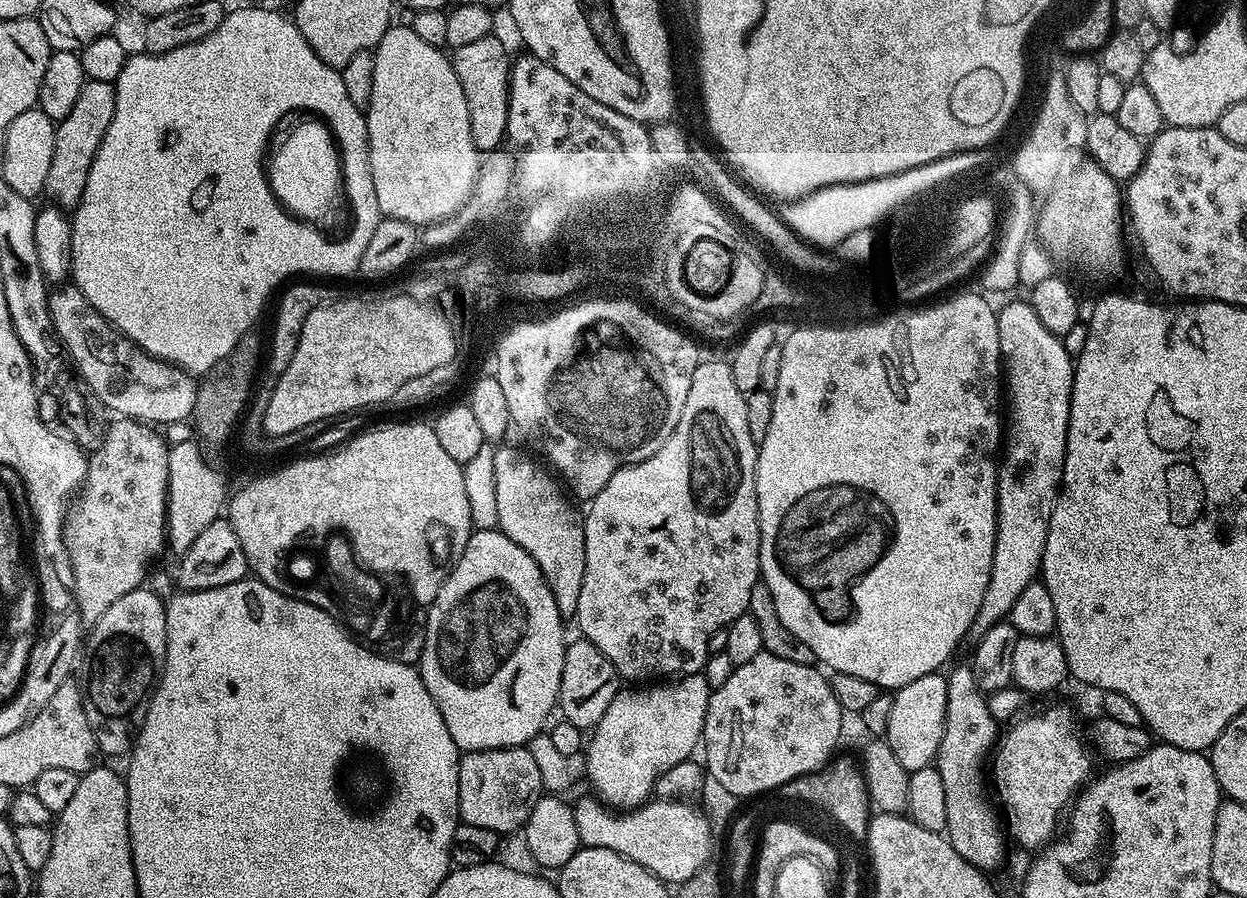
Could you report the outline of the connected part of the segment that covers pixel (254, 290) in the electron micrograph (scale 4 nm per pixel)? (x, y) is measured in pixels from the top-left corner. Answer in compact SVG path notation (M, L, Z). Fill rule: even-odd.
M236 8L225 15L224 21L218 26L218 30L214 30L214 34L210 34L206 38L202 38L196 44L187 44L186 46L178 46L178 50L166 50L165 52L149 52L147 50L141 51L141 56L136 54L129 55L128 61L122 66L122 74L118 74L118 78L115 80L116 85L116 101L114 102L114 118L110 118L110 130L106 130L106 134L102 138L102 146L98 146L98 154L94 154L94 166L90 166L90 178L86 178L86 190L82 194L80 204L74 210L74 215L71 217L72 221L72 270L70 273L71 279L74 284L80 288L81 294L88 300L89 306L93 308L102 318L109 321L113 328L116 328L126 339L130 339L139 347L141 350L146 351L151 356L155 356L159 360L164 360L168 364L175 364L179 368L183 368L185 372L191 374L206 374L208 373L216 363L220 360L225 360L234 350L234 346L244 337L247 332L253 331L256 319L260 316L260 311L264 308L264 303L268 300L268 295L272 291L275 293L277 289L281 287L289 278L296 278L299 272L313 272L313 277L324 278L320 276L348 276L351 272L355 273L359 269L360 263L362 262L362 253L366 251L367 244L370 243L370 238L374 234L374 226L378 226L378 222L382 218L380 215L380 207L378 206L378 194L374 194L374 178L372 177L372 171L370 170L370 162L368 161L368 122L365 113L358 107L354 106L354 102L350 102L349 96L346 95L346 85L342 83L339 71L335 68L331 68L326 62L322 62L322 58L318 58L318 54L314 54L314 50L310 50L310 42L306 42L306 38L302 38L302 30L298 30L295 19L283 16L280 12L275 12L272 8ZM332 102L340 102L344 104L342 108L350 110L352 114L352 134L342 134L342 124L326 124L326 114L322 114L320 110L314 110L318 120L324 122L324 132L338 132L338 136L318 136L310 124L306 120L302 120L300 116L296 116L294 108L298 106L316 106L320 104L322 106L326 104L326 110L332 110ZM292 138L300 138L300 140L312 140L312 138L340 138L342 146L344 146L344 156L346 156L346 168L348 168L348 180L350 180L350 190L352 190L352 200L354 200L354 206L358 210L358 220L356 220L356 228L352 232L352 238L330 238L326 240L326 230L322 230L322 226L317 226L317 232L310 232L306 230L304 226L298 226L298 220L292 220L292 210L290 210L290 204L278 194L278 188L276 188L276 182L282 180L284 176L284 166L280 166L280 148L282 148L282 142L290 142Z

